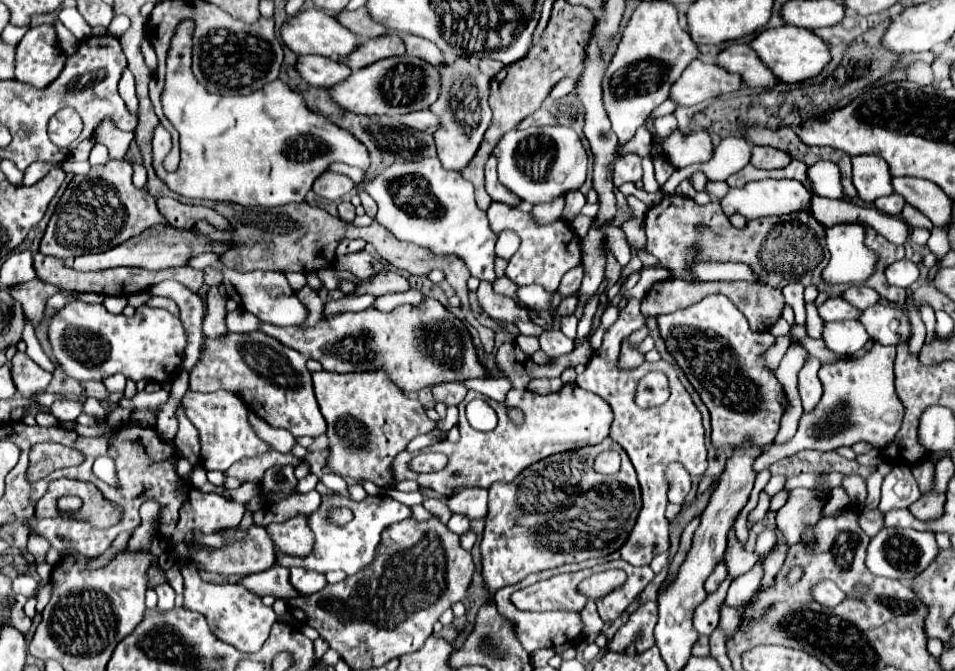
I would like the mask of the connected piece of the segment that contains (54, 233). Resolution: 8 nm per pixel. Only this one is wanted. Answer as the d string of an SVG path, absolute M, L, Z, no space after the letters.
M108 160L102 166L94 166L86 176L72 178L48 222L40 252L62 260L104 252L144 232L146 226L154 226L156 222L166 222L166 218L156 210L156 198L148 190L140 190L132 184L130 162Z

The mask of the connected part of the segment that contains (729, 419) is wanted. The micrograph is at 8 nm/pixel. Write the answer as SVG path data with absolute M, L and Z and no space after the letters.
M722 294L658 316L658 324L670 354L710 410L712 444L740 446L744 438L752 438L758 446L772 444L788 402L776 374L764 366L764 352L776 338L770 332L752 332L744 314Z

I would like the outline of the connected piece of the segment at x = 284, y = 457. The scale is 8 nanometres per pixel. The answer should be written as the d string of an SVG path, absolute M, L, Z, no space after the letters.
M268 450L268 454L262 454L258 458L248 458L248 460L242 460L242 462L236 462L230 470L228 470L228 476L236 476L236 478L242 478L244 482L260 482L264 472L276 464L292 464L292 466L298 466L300 460L290 456L290 454L282 454L282 452L276 452L276 450Z

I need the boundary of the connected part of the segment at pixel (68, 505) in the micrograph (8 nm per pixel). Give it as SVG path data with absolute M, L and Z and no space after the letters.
M64 496L58 500L58 506L64 512L72 512L72 510L78 510L82 506L82 500L78 496Z

